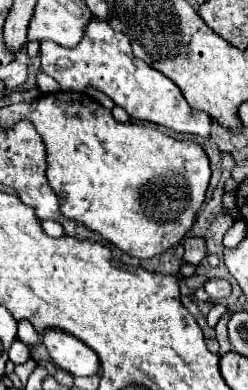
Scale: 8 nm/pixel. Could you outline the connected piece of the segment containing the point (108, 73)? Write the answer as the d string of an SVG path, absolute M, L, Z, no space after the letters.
M91 20L83 40L77 48L65 48L53 44L49 40L41 42L41 70L55 78L65 92L83 92L87 86L95 86L103 94L107 94L117 106L125 108L127 114L135 120L147 120L159 126L165 126L175 132L209 136L211 118L207 112L195 110L187 104L181 90L161 72L137 60L131 52L129 38L121 32L115 32L109 22Z

